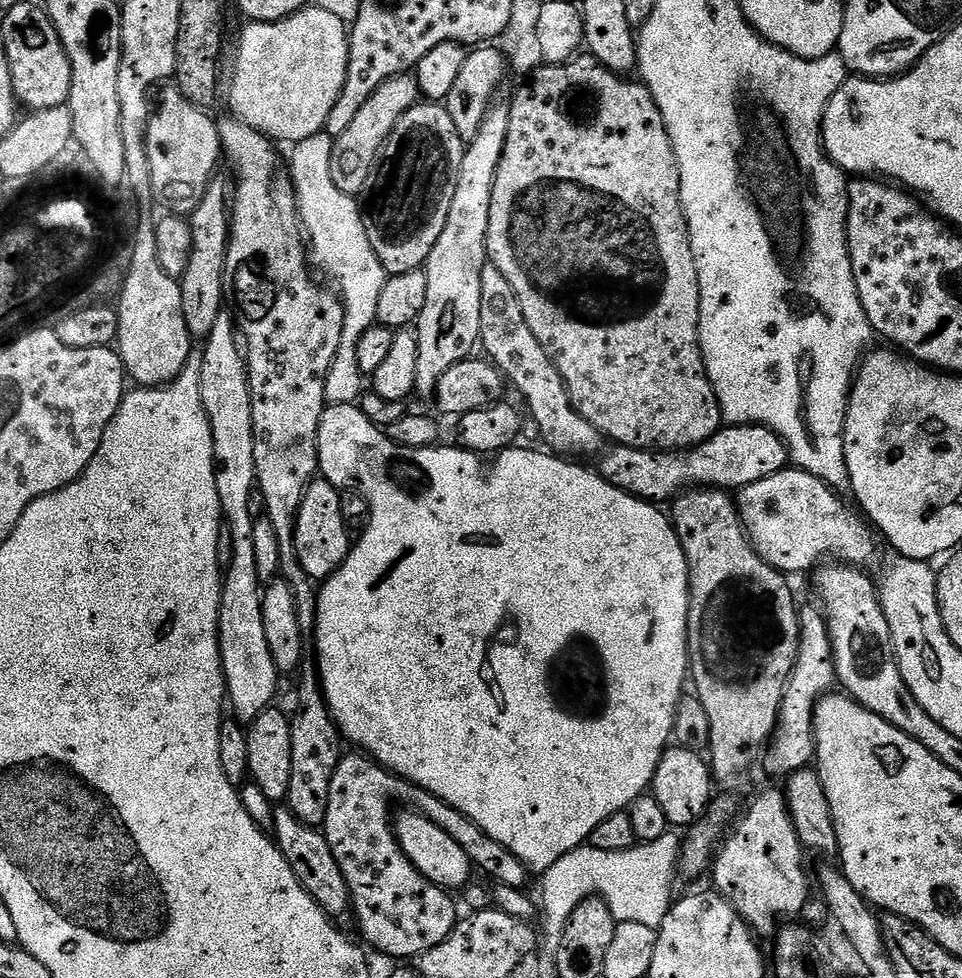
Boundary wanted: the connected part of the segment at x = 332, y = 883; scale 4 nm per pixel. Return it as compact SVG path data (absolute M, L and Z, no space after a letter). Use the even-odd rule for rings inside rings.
M280 806L273 814L273 828L270 831L276 841L276 847L290 862L290 870L294 870L294 878L318 902L318 906L333 921L340 922L344 915L352 912L352 891L342 874L342 866L334 858L330 850L330 842L326 842L323 831L311 824L297 820L295 814L287 806Z

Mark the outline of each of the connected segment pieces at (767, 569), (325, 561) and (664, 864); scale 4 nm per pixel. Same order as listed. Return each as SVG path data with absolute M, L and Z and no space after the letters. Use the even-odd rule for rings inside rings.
M701 488L685 491L671 501L670 519L672 527L676 529L680 545L684 547L686 562L688 563L688 662L690 665L690 684L694 687L694 695L706 706L706 715L710 717L710 767L712 775L717 781L732 780L740 776L752 763L761 759L762 753L767 749L772 735L776 733L776 723L780 717L780 707L784 701L784 692L788 689L788 679L796 665L796 659L800 653L800 613L796 608L796 596L788 585L789 577L779 572L774 566L770 566L754 550L744 524L740 520L740 509L737 501L732 500L727 491L718 488Z
M317 478L306 490L296 515L296 557L305 574L313 582L323 582L334 575L348 557L350 533L342 522L341 489L335 488L328 478Z
M669 834L625 852L581 846L570 854L562 854L562 858L558 858L558 862L554 862L554 866L539 877L545 934L552 942L558 942L568 925L570 914L592 897L603 899L619 923L642 922L659 929L674 903L672 887L678 877L681 847L681 837Z

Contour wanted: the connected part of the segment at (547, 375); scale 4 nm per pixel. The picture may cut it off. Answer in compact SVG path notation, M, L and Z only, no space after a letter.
M491 262L485 264L482 270L482 322L479 347L482 352L484 348L483 355L495 364L505 381L510 382L511 387L513 384L524 395L524 400L532 411L532 420L536 423L541 438L549 444L547 447L553 453L564 458L584 458L580 456L592 455L595 457L605 447L605 437L601 436L597 428L590 426L590 422L586 422L582 414L576 412L562 374L558 374L542 342L534 338L534 330L530 330L526 322L526 314L522 314L522 306L518 306L514 286L506 282L502 270L498 270L498 266Z

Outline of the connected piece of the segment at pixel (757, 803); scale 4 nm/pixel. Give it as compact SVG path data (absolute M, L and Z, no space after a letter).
M779 787L754 797L742 816L743 812L715 853L710 869L711 887L734 906L757 937L772 938L782 922L799 917L796 915L807 906L812 888L814 892L814 880L808 877L804 865L806 849L794 830L788 801Z

